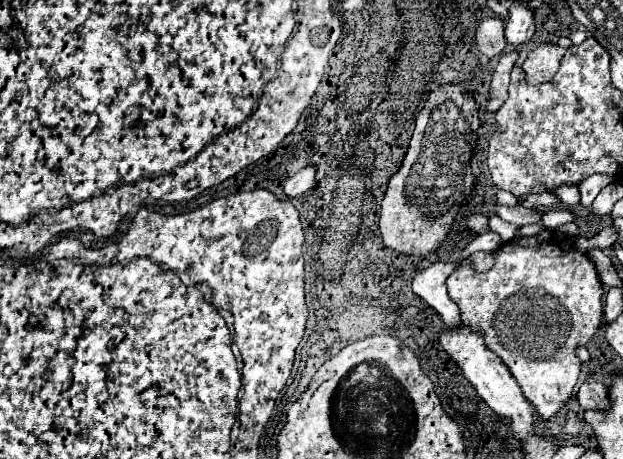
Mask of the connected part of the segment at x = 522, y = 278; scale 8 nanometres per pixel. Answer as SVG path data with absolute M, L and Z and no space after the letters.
M542 229L538 235L518 237L500 245L496 249L496 263L488 273L476 273L468 263L450 275L446 285L450 299L460 309L462 323L484 333L488 349L492 349L510 369L524 397L544 419L554 417L570 397L580 375L576 347L586 345L586 341L590 341L600 325L604 289L598 279L594 261L586 253L578 251L570 237L556 229Z

